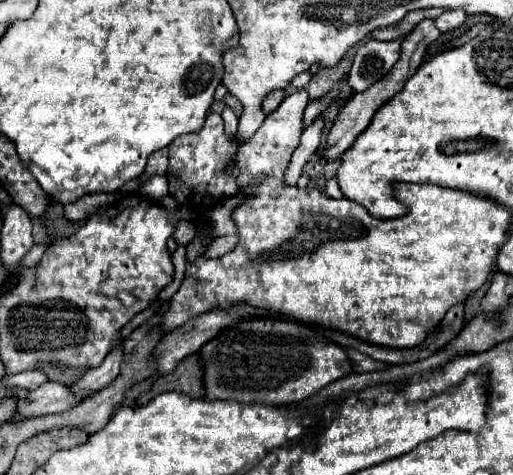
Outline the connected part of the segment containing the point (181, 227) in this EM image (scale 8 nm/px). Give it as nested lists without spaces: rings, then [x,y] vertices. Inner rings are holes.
[[[179,221],[179,223],[177,223],[177,229],[175,229],[175,233],[173,233],[173,237],[175,237],[177,243],[187,245],[187,243],[195,237],[193,223],[189,223],[189,221]]]

